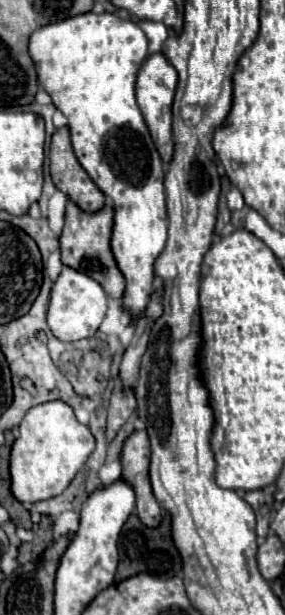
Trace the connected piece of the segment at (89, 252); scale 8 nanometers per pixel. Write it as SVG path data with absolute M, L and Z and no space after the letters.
M69 201L67 211L65 211L65 227L59 237L59 243L61 243L59 249L61 249L63 265L81 271L87 277L93 277L107 291L107 295L111 299L121 299L123 291L125 291L125 279L117 267L111 247L109 247L111 227L113 227L113 205L111 203L105 205L103 209L99 209L97 213L85 213L73 201Z

